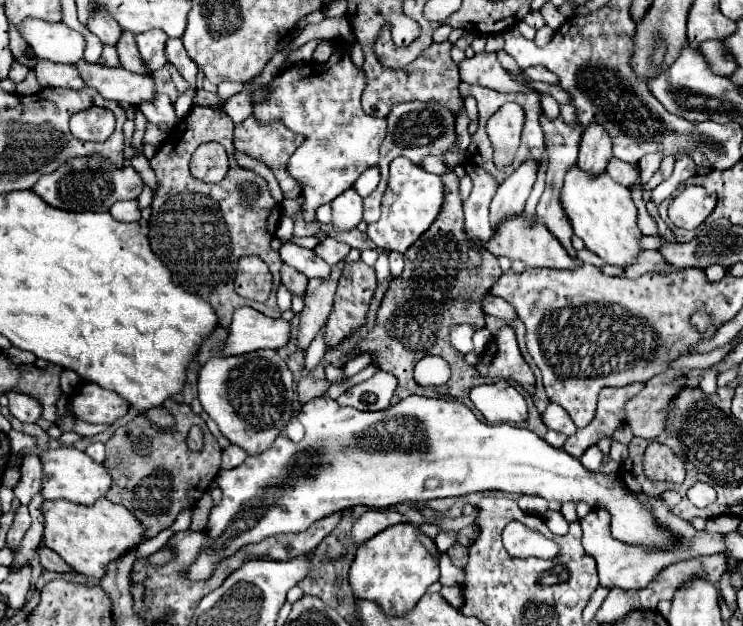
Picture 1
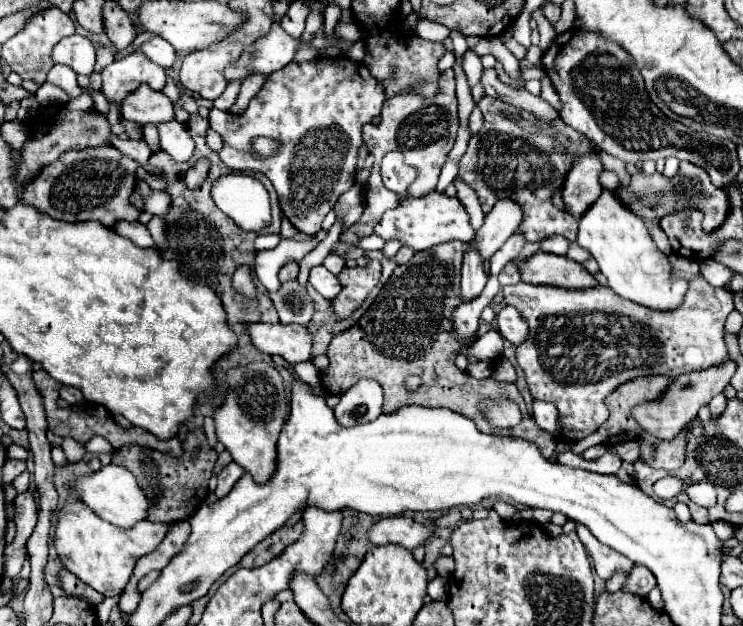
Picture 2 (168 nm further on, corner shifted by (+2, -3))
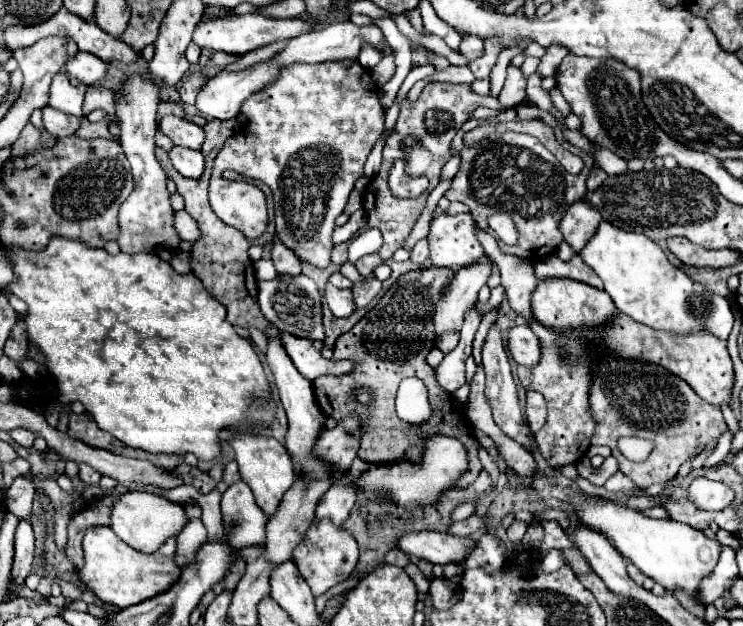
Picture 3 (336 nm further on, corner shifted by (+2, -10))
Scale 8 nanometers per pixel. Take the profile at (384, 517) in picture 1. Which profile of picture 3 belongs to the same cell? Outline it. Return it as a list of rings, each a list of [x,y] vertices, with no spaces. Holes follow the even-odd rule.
[[[422,530],[422,532],[406,532],[404,536],[400,536],[396,542],[396,548],[408,556],[424,558],[432,564],[436,562],[448,564],[464,558],[466,550],[476,548],[476,542],[468,538],[440,534],[434,530]]]

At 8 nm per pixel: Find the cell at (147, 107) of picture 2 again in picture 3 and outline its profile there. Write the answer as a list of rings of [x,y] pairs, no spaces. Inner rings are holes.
[[[164,116],[158,122],[158,130],[162,134],[166,134],[176,146],[200,150],[202,142],[204,142],[204,130],[184,118],[178,118],[178,116]]]

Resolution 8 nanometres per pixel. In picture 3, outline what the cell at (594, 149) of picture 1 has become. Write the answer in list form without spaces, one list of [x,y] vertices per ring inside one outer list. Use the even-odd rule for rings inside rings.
[[[578,200],[578,204],[570,204],[566,216],[560,220],[560,232],[564,240],[580,252],[590,236],[596,232],[602,216],[598,216],[598,208],[590,204],[590,200]]]

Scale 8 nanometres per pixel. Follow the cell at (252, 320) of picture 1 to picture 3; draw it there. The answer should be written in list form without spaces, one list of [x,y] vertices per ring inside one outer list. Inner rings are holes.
[[[282,334],[282,346],[286,348],[286,354],[290,356],[296,370],[308,380],[316,380],[318,376],[324,376],[324,374],[338,376],[352,370],[352,362],[348,360],[342,360],[342,362],[324,360],[320,354],[322,342],[318,340]]]

